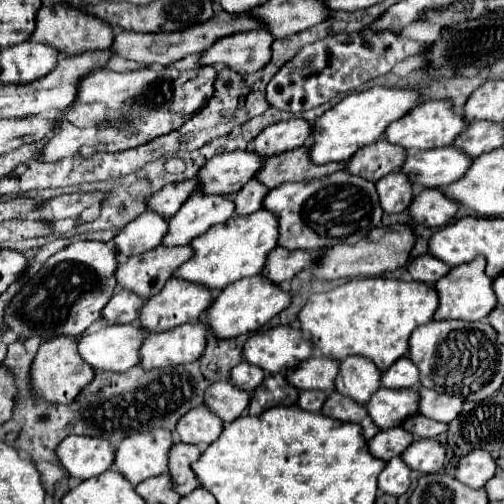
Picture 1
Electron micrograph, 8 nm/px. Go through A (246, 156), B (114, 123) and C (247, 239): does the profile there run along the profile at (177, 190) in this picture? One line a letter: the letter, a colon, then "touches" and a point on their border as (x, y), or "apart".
A: touches (199, 182)
B: apart
C: apart

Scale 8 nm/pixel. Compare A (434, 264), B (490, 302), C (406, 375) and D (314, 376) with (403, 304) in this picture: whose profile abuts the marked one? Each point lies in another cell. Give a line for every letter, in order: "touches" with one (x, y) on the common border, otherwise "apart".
A: touches (423, 282)
B: touches (438, 301)
C: touches (394, 362)
D: touches (329, 357)

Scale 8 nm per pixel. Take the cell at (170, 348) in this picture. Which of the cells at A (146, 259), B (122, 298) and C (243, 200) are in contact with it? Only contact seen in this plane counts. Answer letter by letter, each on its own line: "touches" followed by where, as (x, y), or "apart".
A: apart
B: apart
C: apart

